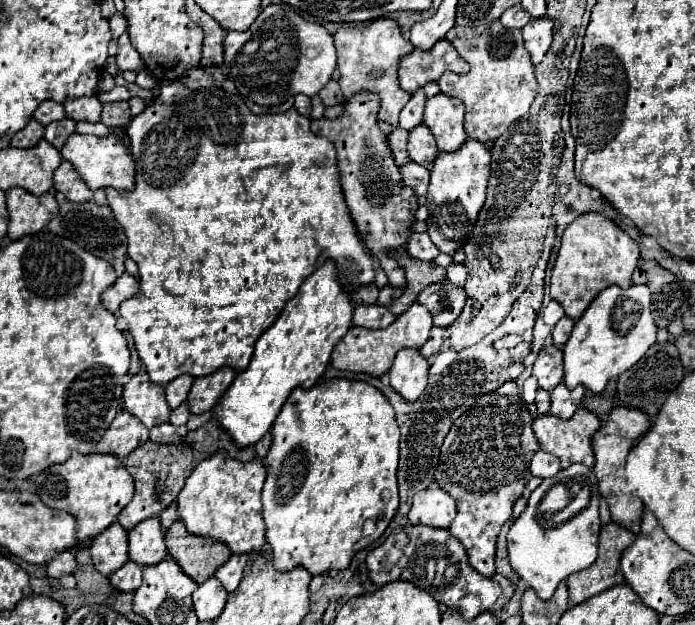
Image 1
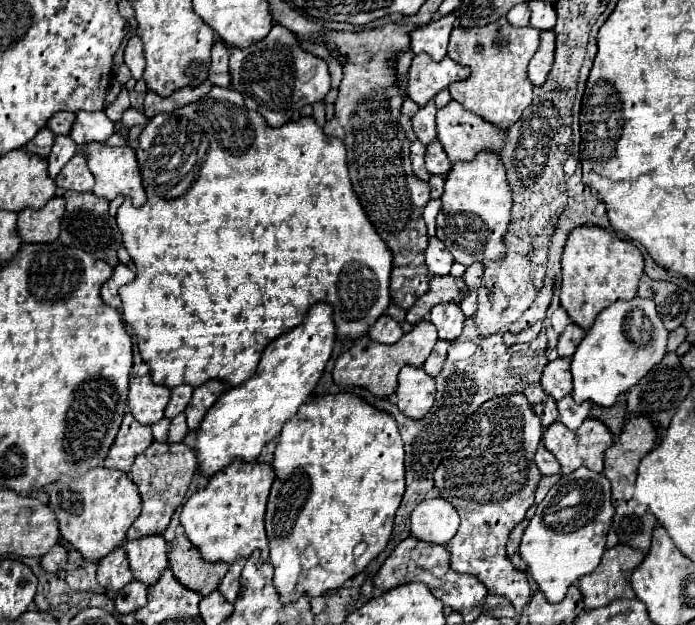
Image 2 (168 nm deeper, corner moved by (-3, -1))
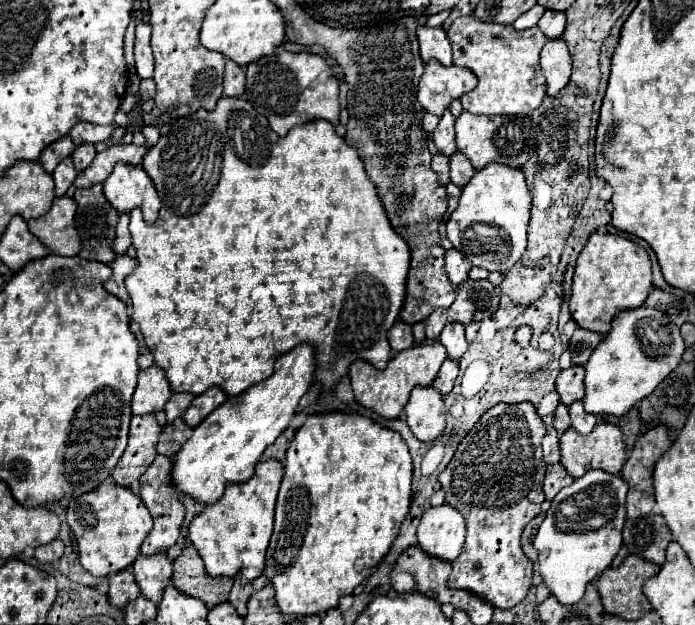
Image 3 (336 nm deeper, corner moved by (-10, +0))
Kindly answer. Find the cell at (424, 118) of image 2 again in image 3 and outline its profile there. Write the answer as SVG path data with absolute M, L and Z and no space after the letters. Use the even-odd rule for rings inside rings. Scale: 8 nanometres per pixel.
M446 109L446 113L442 113L440 123L438 123L438 127L434 129L434 133L432 133L432 139L434 139L434 145L438 147L440 153L444 153L444 155L456 153L456 141L454 141L454 117L452 117L452 113L450 113L448 109Z

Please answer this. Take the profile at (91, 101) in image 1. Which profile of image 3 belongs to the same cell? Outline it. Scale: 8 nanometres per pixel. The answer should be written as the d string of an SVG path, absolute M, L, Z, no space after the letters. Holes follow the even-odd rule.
M78 145L78 147L74 149L74 153L72 153L76 171L86 169L86 167L92 163L94 155L96 155L96 147L94 147L94 145Z

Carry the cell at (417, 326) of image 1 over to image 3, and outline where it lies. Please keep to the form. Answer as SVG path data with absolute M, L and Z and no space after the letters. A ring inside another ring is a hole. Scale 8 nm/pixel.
M432 343L432 345L414 345L398 355L394 355L386 369L374 369L374 365L370 365L368 361L354 361L350 365L350 381L352 381L352 391L354 391L354 399L364 405L370 407L372 411L376 411L378 415L386 417L386 419L396 419L404 405L408 403L410 391L416 385L430 385L442 365L442 361L446 359L446 349L442 343Z

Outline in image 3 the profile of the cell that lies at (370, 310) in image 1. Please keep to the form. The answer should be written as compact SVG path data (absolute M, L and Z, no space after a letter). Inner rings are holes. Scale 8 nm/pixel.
M396 321L396 323L388 329L388 341L390 341L390 347L392 347L394 353L412 347L412 345L414 345L412 327L406 325L406 323L402 323L402 321Z

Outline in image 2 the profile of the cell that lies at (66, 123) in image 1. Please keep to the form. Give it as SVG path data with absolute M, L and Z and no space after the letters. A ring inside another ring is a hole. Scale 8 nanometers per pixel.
M57 136L51 156L47 158L49 176L55 178L61 172L61 168L75 156L75 152L77 152L77 146L75 146L75 142L71 142L71 136Z

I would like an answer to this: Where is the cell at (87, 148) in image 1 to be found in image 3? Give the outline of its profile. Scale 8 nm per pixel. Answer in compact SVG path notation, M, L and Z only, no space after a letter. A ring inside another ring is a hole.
M122 161L114 165L110 177L104 181L104 195L118 213L140 207L148 223L154 223L158 217L160 199L142 165L126 165Z

